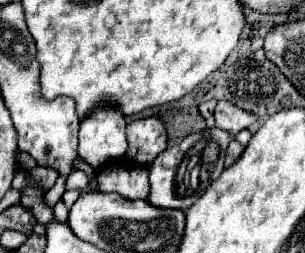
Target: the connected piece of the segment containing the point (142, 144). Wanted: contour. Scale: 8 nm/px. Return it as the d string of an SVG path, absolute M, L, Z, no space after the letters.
M159 118L135 120L127 126L127 142L129 150L125 158L139 166L149 166L165 148L167 148L167 132Z

